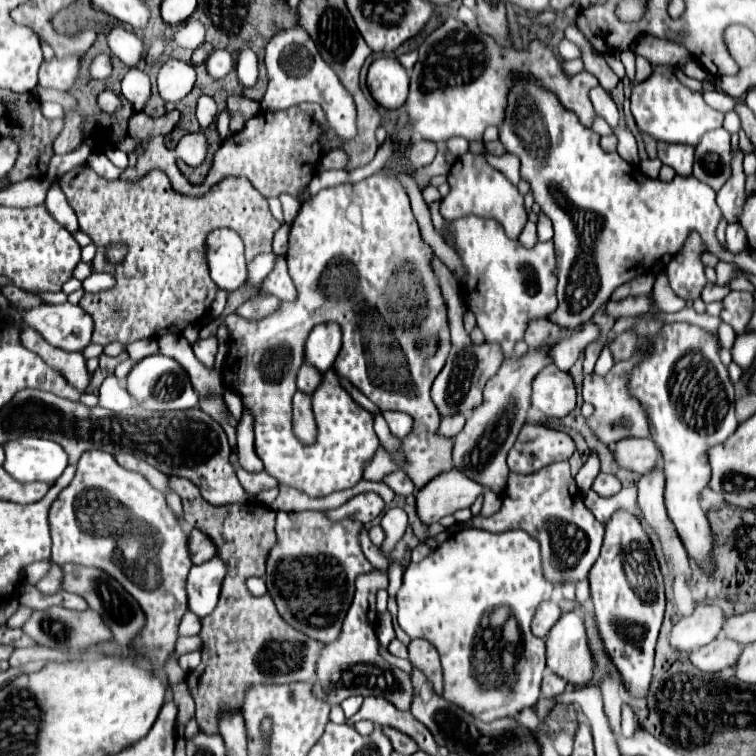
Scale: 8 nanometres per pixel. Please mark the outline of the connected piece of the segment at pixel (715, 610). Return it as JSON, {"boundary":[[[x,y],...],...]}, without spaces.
{"boundary":[[[700,604],[692,616],[682,618],[670,634],[670,642],[676,650],[694,652],[700,646],[712,642],[726,622],[726,614],[720,606]]]}

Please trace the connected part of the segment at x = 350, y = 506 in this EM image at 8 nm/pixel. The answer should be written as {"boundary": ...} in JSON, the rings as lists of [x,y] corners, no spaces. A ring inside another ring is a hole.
{"boundary":[[[366,492],[366,494],[354,496],[340,508],[326,510],[324,514],[330,518],[330,522],[342,522],[350,518],[366,524],[366,522],[372,522],[384,510],[384,506],[386,504],[382,504],[382,498],[376,492]]]}

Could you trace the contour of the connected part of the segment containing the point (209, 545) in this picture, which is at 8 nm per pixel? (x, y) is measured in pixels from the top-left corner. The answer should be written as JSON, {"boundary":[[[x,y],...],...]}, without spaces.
{"boundary":[[[194,528],[190,532],[190,554],[192,554],[194,564],[202,564],[216,556],[216,544],[208,538],[208,534]]]}

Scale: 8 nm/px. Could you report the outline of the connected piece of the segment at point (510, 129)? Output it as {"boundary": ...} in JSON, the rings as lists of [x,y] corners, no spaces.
{"boundary":[[[514,74],[512,80],[514,84],[508,90],[508,104],[504,110],[504,122],[500,126],[500,142],[504,144],[506,152],[520,158],[520,176],[530,182],[536,202],[554,224],[558,310],[550,314],[552,322],[574,328],[580,322],[590,320],[594,312],[608,302],[614,288],[648,272],[664,254],[678,254],[690,232],[700,234],[704,248],[710,254],[716,254],[722,262],[734,264],[736,254],[726,252],[716,238],[716,228],[722,220],[722,212],[714,200],[716,192],[710,186],[698,182],[694,176],[676,176],[672,182],[648,178],[640,172],[640,168],[622,160],[618,152],[604,152],[598,144],[598,134],[582,126],[578,116],[566,110],[550,90],[538,86],[534,76]]]}

